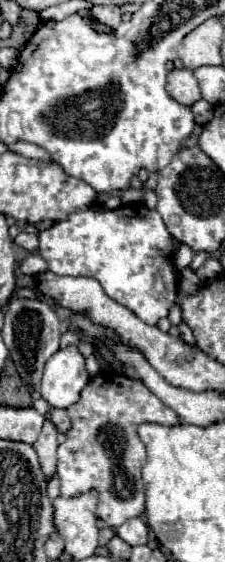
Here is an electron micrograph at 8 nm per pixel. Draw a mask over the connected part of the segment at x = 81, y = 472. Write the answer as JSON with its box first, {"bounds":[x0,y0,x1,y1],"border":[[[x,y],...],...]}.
{"bounds":[57,374,181,528],"border":[[[97,374],[91,378],[81,390],[79,400],[67,408],[67,416],[73,420],[73,428],[57,452],[61,494],[77,496],[89,488],[99,490],[95,514],[109,528],[117,528],[125,520],[141,516],[145,512],[145,486],[141,480],[145,446],[139,444],[137,428],[143,422],[177,426],[181,424],[179,416],[151,394],[141,380],[123,374]]]}

